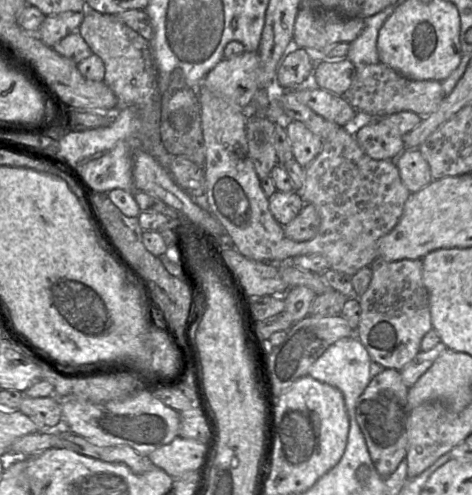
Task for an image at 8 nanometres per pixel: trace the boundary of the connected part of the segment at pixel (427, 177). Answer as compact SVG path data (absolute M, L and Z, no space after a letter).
M405 149L396 161L404 186L415 193L432 182L429 164L418 149Z

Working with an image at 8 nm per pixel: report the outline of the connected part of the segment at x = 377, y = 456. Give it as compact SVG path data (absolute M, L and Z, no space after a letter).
M385 368L371 379L357 402L357 423L365 438L372 463L383 478L394 473L407 455L406 420L411 411L407 403L408 390L398 370Z

